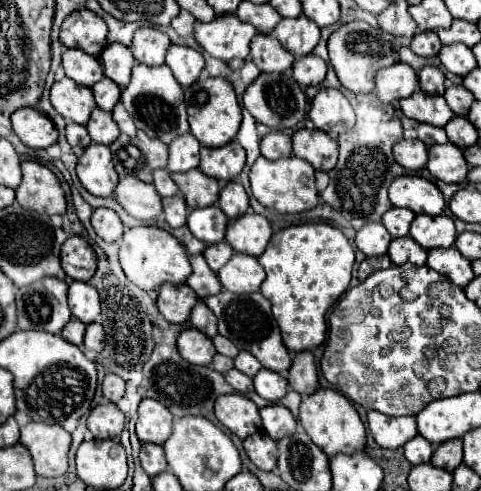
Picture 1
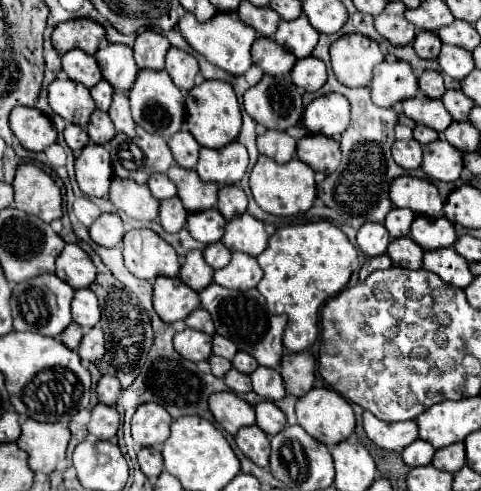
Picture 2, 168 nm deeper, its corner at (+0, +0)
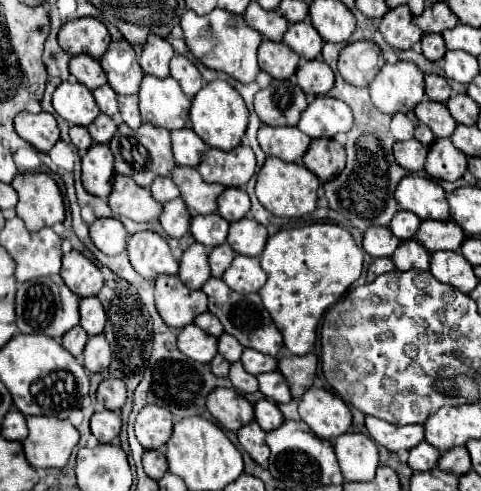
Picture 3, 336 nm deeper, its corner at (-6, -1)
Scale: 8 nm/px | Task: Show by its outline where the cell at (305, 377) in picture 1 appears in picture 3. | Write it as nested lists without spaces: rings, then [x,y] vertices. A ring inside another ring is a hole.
[[[309,352],[305,356],[287,356],[279,360],[279,372],[289,382],[289,388],[295,400],[299,400],[305,394],[305,390],[311,388],[315,370],[317,370],[315,352]]]

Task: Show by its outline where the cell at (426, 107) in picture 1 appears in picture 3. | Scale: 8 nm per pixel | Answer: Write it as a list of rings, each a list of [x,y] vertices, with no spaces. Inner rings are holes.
[[[423,100],[415,106],[415,116],[421,124],[429,126],[429,130],[435,134],[435,138],[447,138],[453,134],[457,122],[453,120],[453,116],[449,114],[447,106],[441,102],[433,102],[433,100]]]

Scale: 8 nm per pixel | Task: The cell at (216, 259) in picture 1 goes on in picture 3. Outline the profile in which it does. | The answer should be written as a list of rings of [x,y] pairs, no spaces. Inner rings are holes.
[[[221,244],[221,246],[215,246],[211,252],[209,252],[209,266],[211,266],[211,276],[215,278],[221,278],[223,272],[231,266],[235,258],[235,252],[229,244]]]

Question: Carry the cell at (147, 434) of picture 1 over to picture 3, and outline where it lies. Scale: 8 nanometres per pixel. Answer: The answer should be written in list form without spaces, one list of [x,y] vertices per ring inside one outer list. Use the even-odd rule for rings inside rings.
[[[145,406],[135,418],[135,436],[145,450],[157,450],[171,438],[171,412],[159,406]]]

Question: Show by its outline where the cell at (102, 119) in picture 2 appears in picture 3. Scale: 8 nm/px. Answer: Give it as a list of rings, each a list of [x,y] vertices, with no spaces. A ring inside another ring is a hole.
[[[99,114],[97,120],[87,126],[87,130],[89,130],[89,134],[91,134],[91,138],[95,142],[107,144],[117,132],[117,122],[111,116],[107,116],[107,114]]]

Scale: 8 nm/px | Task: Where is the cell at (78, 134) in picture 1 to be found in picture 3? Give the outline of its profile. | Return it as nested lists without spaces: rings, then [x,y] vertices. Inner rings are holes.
[[[71,126],[69,128],[69,136],[71,136],[71,142],[75,144],[75,148],[81,150],[81,152],[85,152],[93,144],[91,134],[87,132],[85,126]]]

